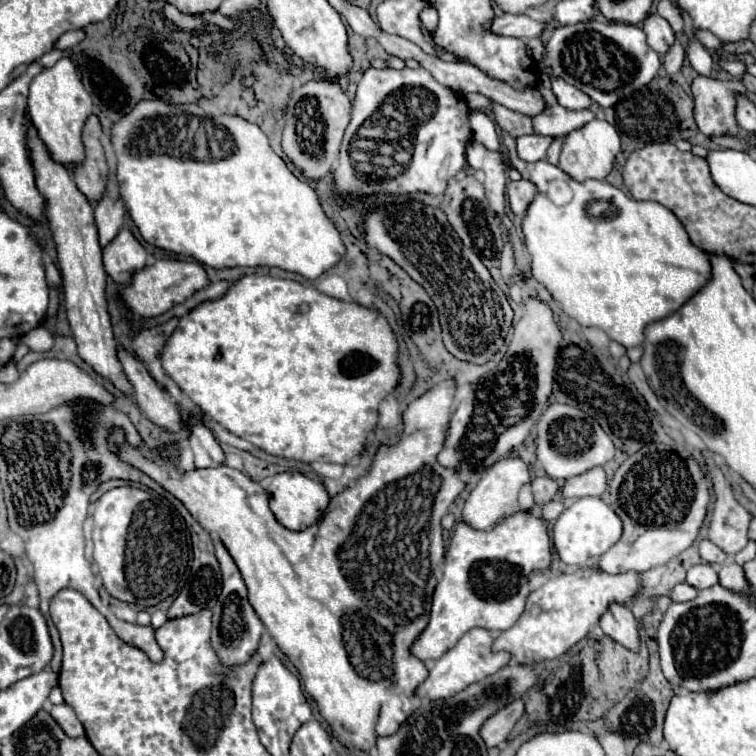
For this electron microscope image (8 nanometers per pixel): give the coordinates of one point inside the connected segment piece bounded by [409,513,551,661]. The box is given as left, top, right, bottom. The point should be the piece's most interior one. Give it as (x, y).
(484, 584)

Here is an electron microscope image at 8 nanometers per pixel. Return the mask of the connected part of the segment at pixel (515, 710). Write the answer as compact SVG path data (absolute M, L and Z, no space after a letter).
M515 699L513 703L505 705L501 711L493 713L481 727L481 739L485 741L487 749L499 747L501 743L507 741L513 725L517 719L523 715L523 701Z

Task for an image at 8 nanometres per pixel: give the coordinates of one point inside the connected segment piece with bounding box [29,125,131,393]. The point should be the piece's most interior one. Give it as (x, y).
(70, 216)

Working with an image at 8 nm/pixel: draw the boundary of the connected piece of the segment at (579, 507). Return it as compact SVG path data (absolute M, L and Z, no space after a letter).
M581 497L571 503L553 525L555 549L563 563L583 567L603 555L621 539L621 519L599 497Z

